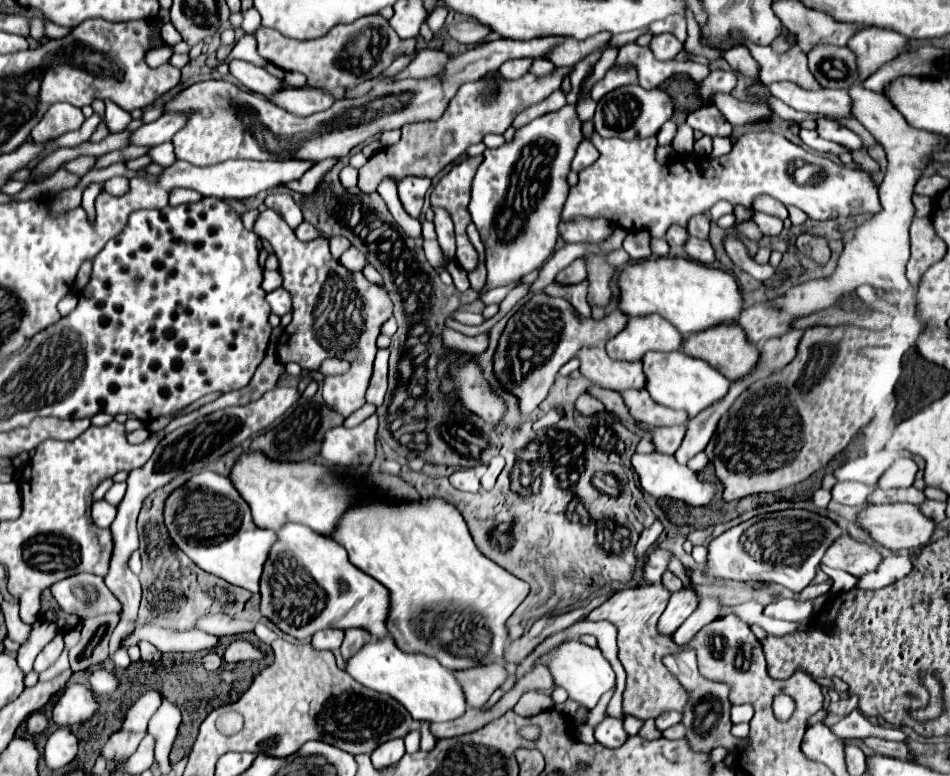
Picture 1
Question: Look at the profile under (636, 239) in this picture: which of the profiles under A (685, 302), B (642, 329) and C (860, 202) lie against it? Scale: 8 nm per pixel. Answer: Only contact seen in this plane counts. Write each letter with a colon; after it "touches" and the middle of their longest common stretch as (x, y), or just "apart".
A: touches (641, 259)
B: apart
C: touches (640, 230)

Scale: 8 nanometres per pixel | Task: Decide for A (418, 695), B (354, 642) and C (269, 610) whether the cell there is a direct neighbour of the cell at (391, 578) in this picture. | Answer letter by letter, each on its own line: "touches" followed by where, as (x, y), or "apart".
A: touches (419, 653)
B: apart
C: touches (367, 575)

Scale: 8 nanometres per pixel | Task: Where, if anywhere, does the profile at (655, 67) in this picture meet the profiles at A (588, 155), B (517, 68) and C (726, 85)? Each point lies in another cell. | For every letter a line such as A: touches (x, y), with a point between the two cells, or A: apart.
A: apart
B: apart
C: touches (705, 78)

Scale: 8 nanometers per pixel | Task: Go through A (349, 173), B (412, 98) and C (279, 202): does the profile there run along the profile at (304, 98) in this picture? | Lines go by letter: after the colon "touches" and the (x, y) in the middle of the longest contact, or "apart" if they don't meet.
A: apart
B: touches (294, 113)
C: apart

